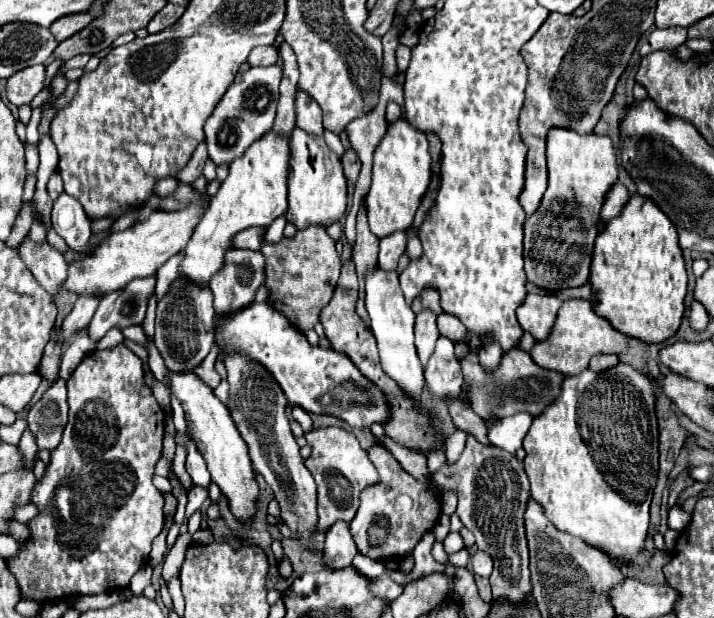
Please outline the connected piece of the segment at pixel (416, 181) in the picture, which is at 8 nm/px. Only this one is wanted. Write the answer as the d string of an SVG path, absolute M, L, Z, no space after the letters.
M398 118L396 122L388 124L388 130L374 152L374 168L368 196L366 196L366 212L370 230L384 238L396 230L406 230L414 214L420 206L420 198L428 190L430 184L430 152L428 152L428 138L426 132L414 128L408 120Z

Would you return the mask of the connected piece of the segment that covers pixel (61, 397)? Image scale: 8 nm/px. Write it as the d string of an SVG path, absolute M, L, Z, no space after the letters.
M58 378L44 396L28 412L28 428L34 432L38 450L54 450L62 438L62 430L68 422L66 382Z

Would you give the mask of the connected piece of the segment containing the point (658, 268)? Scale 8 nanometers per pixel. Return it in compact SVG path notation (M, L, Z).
M632 194L618 218L612 218L598 234L592 252L590 284L596 298L596 312L610 320L620 332L642 338L644 342L664 342L670 338L684 316L684 300L688 292L688 274L682 248L678 244L678 232L666 214L654 200L646 200L640 194Z

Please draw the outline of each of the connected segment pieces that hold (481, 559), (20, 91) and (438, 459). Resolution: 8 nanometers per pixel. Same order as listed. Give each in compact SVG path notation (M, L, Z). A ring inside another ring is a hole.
M478 550L478 552L472 556L472 560L470 560L472 572L478 574L478 576L484 576L484 578L490 578L492 566L494 566L494 562L492 562L490 554L486 554L486 552L482 552L482 550Z
M28 66L26 70L14 74L8 78L8 88L6 96L14 106L30 104L30 100L44 88L44 78L46 78L46 66Z
M434 450L428 454L428 472L434 474L434 470L440 470L446 464L446 452L444 450Z

